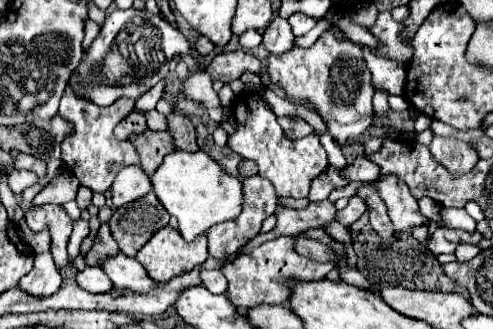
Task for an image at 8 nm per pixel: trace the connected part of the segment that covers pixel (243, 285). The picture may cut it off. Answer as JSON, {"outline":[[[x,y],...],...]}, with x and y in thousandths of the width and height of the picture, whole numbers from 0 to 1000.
{"outline":[[[568,717],[544,729],[519,754],[503,754],[483,796],[467,796],[450,815],[450,833],[462,845],[458,906],[479,936],[511,936],[515,924],[576,924],[584,912],[588,851],[645,851],[657,845],[677,802],[637,802],[596,766],[596,736],[588,717]]]}

